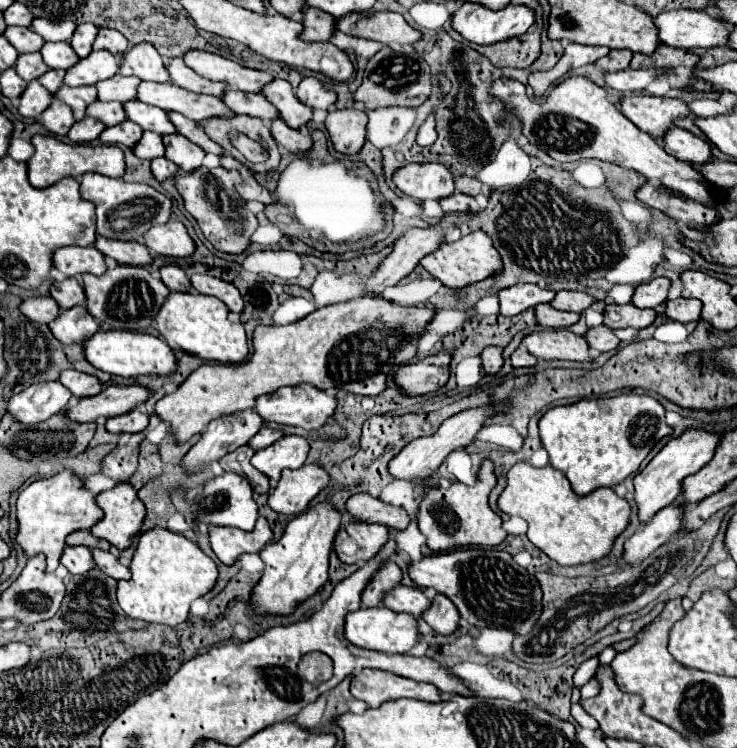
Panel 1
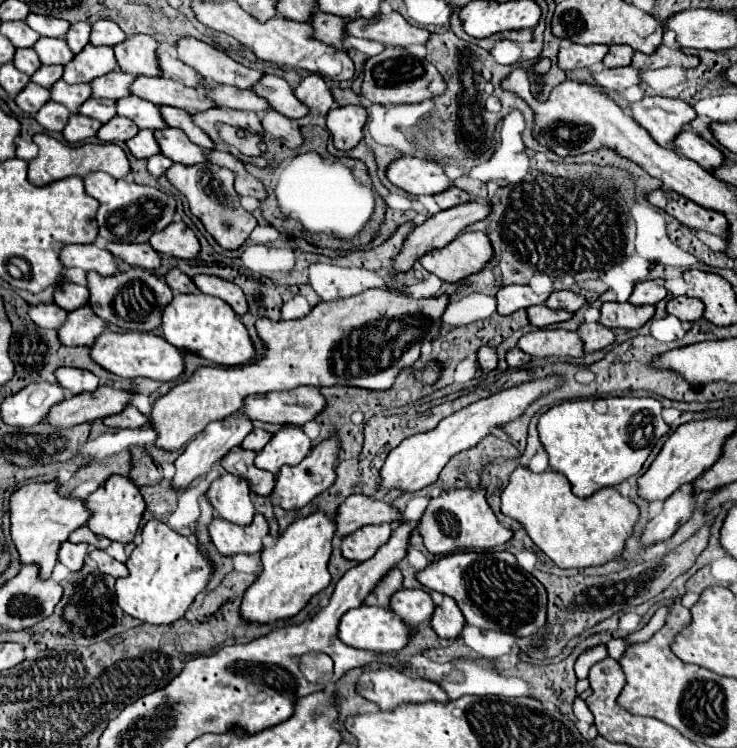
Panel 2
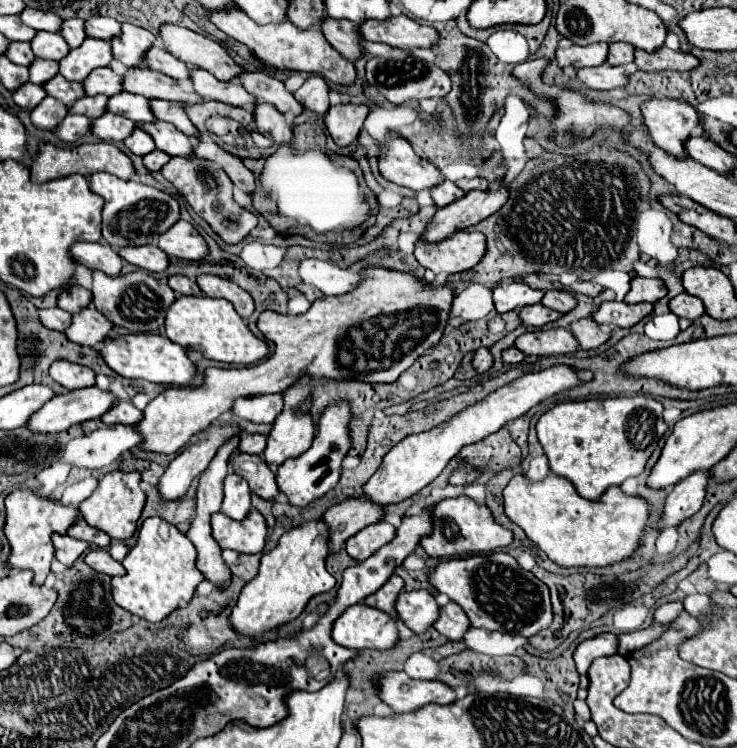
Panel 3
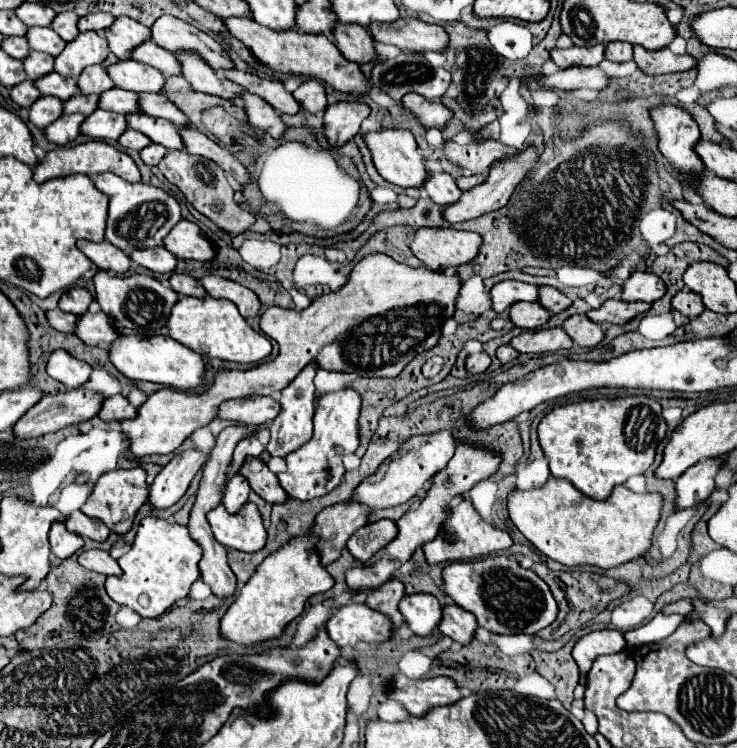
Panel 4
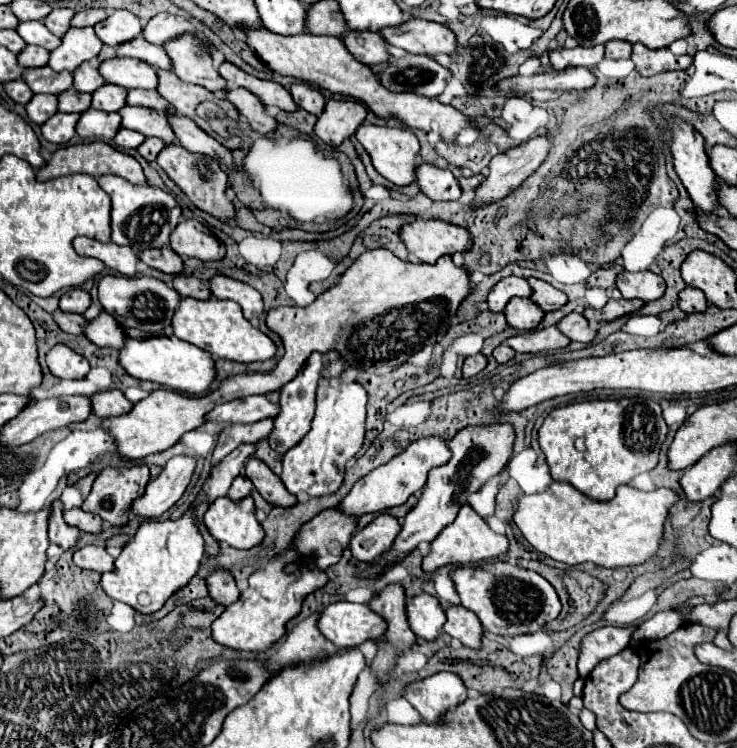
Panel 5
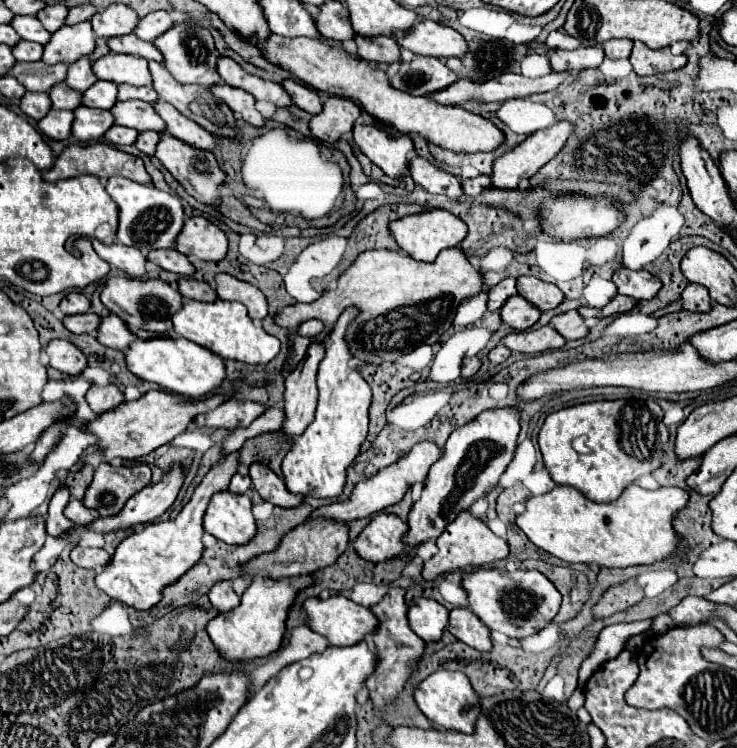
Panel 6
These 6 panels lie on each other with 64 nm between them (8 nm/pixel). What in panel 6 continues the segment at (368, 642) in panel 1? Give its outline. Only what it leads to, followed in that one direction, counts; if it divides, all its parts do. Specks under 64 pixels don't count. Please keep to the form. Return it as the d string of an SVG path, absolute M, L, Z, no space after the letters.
M330 596L328 600L310 598L304 602L304 610L310 628L326 636L334 646L354 646L378 628L378 618L368 608L344 596Z

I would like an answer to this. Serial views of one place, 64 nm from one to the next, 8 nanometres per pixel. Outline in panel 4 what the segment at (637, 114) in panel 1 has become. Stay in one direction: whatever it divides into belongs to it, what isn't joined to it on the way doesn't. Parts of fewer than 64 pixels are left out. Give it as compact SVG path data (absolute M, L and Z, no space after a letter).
M658 104L650 108L650 118L658 134L658 148L670 164L676 164L676 168L704 168L694 152L700 130L690 112L674 104Z

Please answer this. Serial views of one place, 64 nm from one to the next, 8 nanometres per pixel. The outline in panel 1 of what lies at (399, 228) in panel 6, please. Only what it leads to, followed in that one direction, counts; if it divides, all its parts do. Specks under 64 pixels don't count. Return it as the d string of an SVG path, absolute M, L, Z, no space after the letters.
M472 232L468 236L462 236L458 242L446 242L442 248L430 252L420 262L426 272L430 272L434 278L438 278L448 288L464 288L470 284L476 284L480 280L486 280L498 272L502 272L502 260L498 250L492 246L492 240L484 232Z

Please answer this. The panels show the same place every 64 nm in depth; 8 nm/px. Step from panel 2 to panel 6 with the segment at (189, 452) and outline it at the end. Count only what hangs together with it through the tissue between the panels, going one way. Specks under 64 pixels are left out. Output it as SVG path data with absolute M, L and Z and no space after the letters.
M174 462L168 470L168 478L160 480L156 484L148 484L144 490L134 494L120 514L98 518L96 524L92 524L94 532L106 534L112 530L126 530L130 526L142 526L148 522L154 522L160 518L176 500L182 484L186 478L186 470L180 462Z

